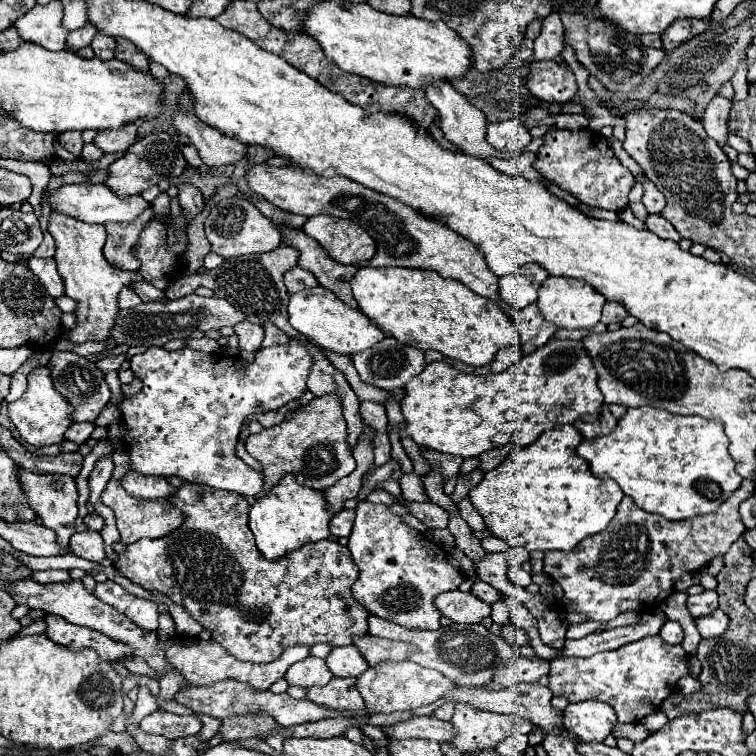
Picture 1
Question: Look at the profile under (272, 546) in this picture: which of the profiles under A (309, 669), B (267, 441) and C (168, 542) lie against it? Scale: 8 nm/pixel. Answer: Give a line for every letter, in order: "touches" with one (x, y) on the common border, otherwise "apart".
A: apart
B: touches (297, 482)
C: touches (263, 554)

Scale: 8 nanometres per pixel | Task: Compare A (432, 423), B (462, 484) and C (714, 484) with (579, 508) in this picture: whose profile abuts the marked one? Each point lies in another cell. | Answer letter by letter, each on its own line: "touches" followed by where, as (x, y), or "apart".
A: touches (543, 433)
B: touches (476, 484)
C: touches (593, 473)

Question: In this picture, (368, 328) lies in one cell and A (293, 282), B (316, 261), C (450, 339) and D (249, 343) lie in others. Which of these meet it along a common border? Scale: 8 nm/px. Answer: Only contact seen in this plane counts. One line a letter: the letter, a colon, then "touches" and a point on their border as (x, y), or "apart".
A: touches (303, 289)
B: touches (338, 296)
C: touches (372, 321)
D: apart

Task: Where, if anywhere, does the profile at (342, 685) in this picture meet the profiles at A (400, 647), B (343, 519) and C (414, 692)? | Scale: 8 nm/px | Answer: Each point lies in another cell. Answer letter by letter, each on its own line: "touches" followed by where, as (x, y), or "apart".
A: apart
B: apart
C: touches (359, 691)

